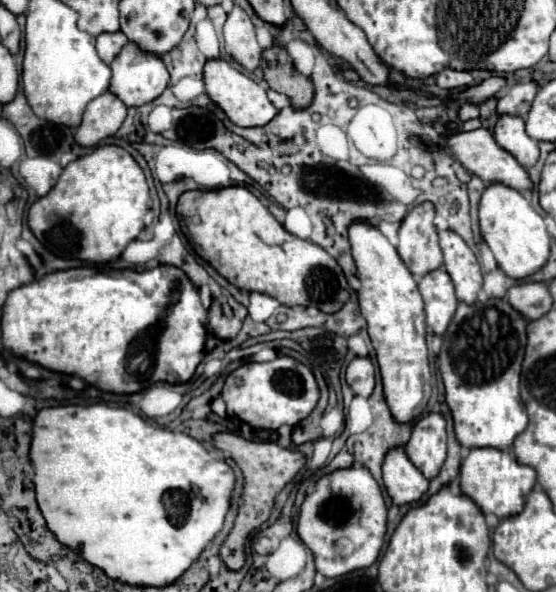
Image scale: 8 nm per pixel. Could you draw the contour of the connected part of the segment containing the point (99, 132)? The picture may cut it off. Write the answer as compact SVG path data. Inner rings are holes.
M104 92L88 104L74 140L80 146L96 146L100 140L114 136L126 118L126 106L114 94Z

